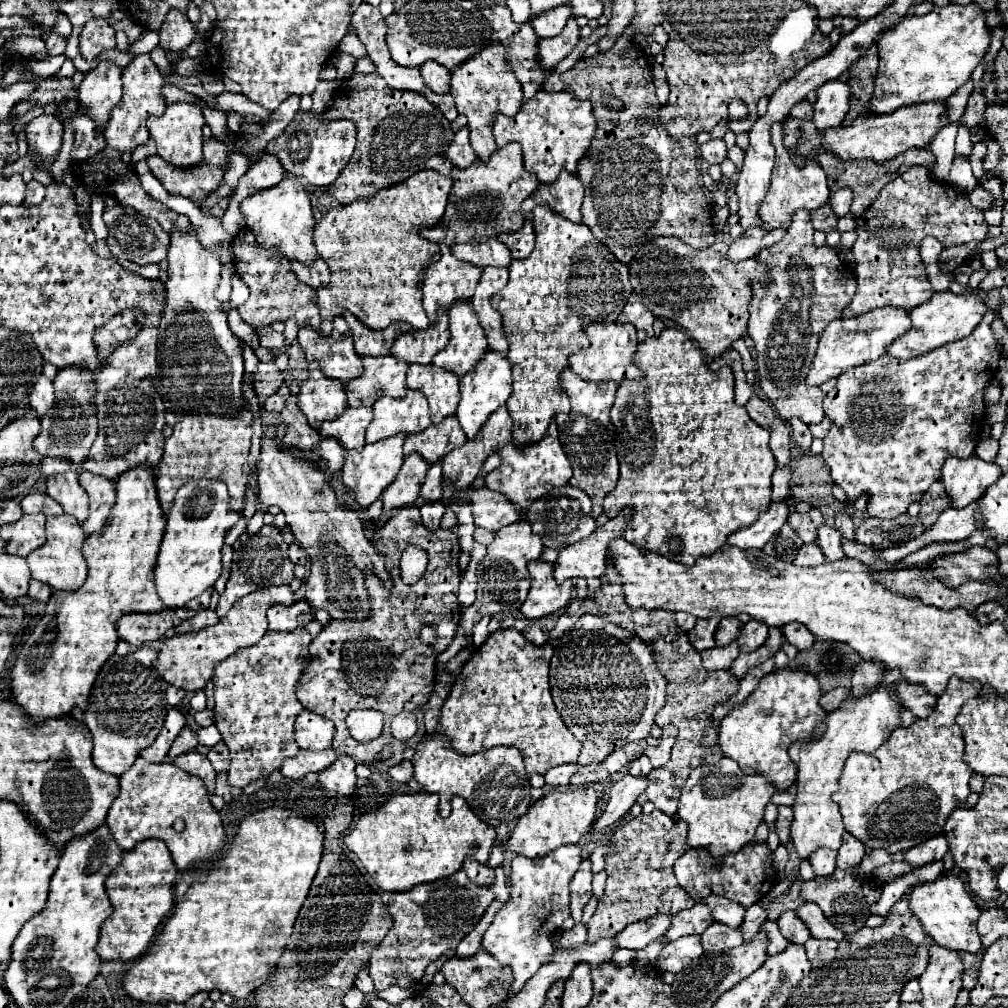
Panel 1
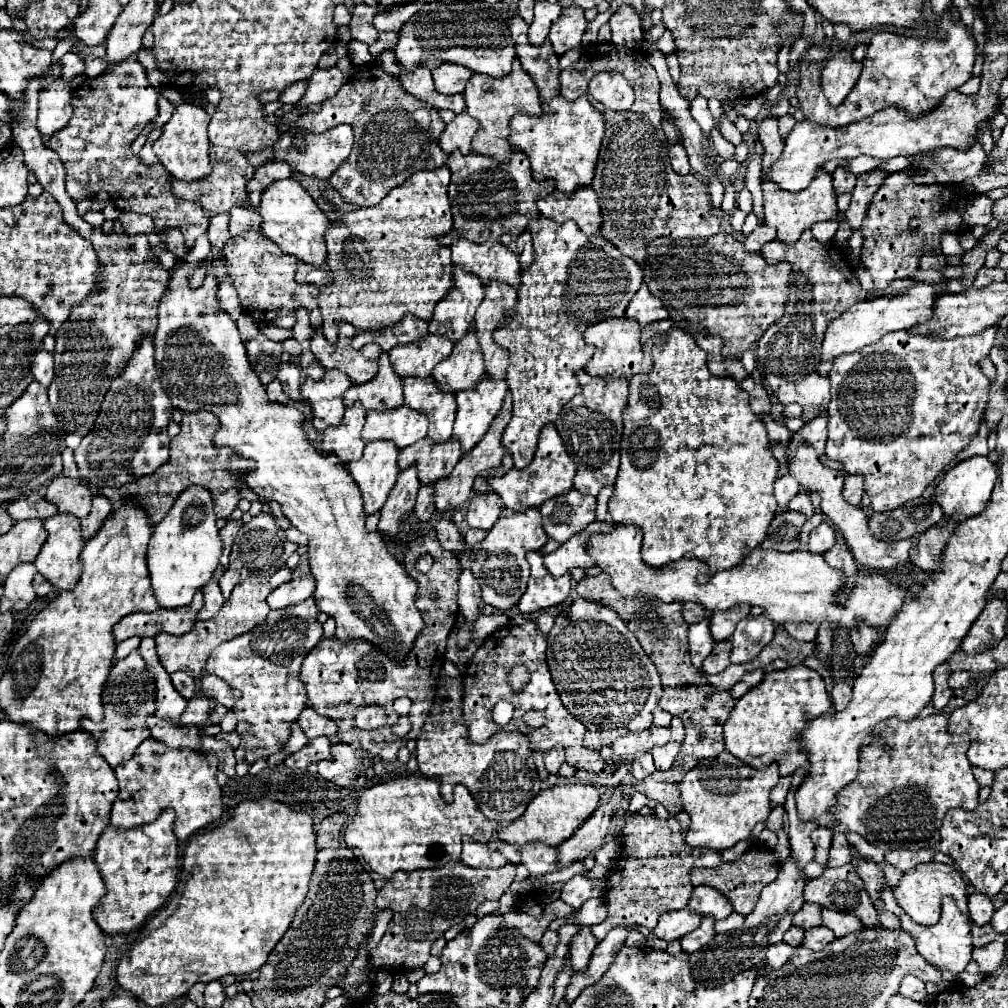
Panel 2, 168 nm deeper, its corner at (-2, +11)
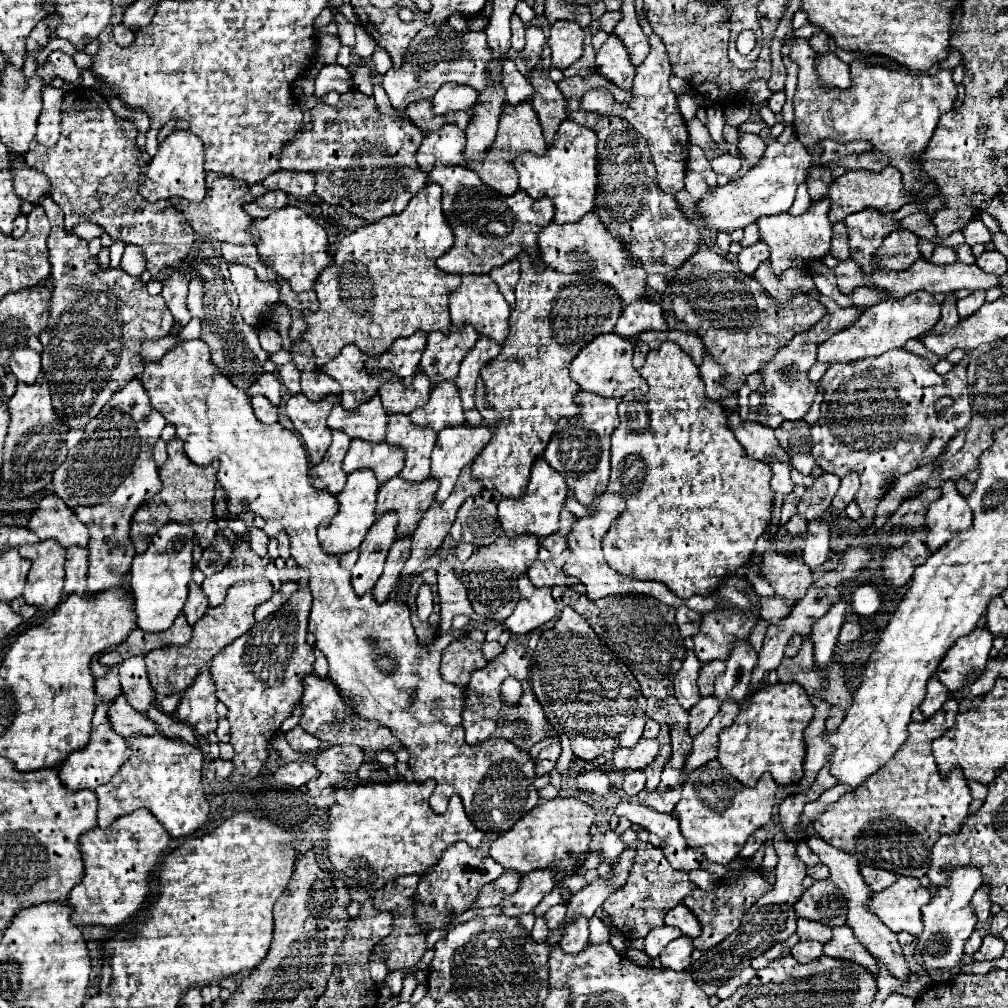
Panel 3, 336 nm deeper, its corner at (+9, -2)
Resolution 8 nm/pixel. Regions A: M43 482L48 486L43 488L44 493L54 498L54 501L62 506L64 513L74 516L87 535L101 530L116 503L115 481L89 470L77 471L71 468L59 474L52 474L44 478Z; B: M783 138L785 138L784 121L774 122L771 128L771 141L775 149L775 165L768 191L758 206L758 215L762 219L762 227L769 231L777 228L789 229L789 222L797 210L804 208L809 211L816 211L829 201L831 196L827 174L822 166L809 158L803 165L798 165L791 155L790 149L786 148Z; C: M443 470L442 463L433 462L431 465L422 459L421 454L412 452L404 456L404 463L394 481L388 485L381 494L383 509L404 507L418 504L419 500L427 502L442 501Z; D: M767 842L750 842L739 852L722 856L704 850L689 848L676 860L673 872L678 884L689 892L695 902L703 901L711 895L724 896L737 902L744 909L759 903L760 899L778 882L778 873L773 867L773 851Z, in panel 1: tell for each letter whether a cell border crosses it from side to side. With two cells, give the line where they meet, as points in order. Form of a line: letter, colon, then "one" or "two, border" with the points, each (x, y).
A: two, border (79, 471), (78, 481), (88, 496), (88, 514), (81, 525)
B: one
C: two, border (429, 465), (419, 487), (418, 496), (420, 499)
D: one

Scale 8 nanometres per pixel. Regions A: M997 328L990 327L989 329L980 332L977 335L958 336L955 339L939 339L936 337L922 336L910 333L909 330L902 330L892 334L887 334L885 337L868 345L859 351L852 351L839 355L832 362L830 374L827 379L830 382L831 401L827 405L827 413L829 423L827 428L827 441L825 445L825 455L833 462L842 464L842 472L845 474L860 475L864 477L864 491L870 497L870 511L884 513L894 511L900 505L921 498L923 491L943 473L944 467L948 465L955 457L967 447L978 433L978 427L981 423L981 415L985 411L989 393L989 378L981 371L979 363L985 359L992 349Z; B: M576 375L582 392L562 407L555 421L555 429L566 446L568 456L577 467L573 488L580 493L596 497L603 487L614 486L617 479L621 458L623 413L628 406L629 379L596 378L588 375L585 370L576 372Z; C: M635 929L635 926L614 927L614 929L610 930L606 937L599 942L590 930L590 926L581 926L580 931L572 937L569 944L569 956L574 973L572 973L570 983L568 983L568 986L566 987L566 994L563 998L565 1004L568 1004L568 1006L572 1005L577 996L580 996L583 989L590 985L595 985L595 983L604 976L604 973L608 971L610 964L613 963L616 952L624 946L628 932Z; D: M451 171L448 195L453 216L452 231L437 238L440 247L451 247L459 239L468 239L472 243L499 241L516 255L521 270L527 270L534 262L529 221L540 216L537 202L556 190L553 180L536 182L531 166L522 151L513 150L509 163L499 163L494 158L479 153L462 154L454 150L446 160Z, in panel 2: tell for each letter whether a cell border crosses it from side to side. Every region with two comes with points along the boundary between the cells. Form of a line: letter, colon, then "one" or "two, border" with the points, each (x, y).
A: one
B: one
C: two, border (599, 942), (591, 952), (584, 969), (582, 971), (574, 971)
D: two, border (528, 230), (524, 229), (515, 236), (505, 233), (499, 240)

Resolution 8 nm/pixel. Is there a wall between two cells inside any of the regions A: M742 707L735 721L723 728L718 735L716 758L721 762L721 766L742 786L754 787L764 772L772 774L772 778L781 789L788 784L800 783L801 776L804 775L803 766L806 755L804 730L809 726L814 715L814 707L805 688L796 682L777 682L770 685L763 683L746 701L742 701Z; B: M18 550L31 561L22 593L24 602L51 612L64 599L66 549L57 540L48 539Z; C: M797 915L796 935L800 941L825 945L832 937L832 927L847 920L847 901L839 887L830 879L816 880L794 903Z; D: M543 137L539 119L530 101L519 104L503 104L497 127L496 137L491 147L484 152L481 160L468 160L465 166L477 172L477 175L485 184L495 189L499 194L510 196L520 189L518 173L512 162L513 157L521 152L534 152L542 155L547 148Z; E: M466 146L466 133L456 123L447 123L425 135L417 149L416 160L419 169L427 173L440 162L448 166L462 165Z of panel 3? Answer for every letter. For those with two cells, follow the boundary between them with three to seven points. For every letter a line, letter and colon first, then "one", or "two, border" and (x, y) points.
A: one
B: one
C: two, border (798, 917), (801, 916), (820, 921), (831, 927)
D: one
E: one

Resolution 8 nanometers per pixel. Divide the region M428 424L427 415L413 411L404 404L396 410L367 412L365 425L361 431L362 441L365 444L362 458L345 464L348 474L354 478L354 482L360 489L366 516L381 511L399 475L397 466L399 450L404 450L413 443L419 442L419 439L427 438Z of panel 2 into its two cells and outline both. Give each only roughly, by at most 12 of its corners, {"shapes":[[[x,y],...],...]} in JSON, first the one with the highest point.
{"shapes":[[[403,404],[367,412],[364,444],[404,450],[427,438],[427,415]],[[381,440],[345,464],[366,516],[380,512],[396,484],[399,450]]]}

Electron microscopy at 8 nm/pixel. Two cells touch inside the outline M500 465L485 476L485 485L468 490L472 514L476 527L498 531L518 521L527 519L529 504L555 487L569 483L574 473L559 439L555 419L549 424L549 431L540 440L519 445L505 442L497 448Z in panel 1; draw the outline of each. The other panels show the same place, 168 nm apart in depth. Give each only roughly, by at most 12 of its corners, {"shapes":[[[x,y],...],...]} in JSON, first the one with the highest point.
{"shapes":[[[555,419],[540,440],[497,448],[485,485],[529,507],[574,473]],[[486,485],[468,490],[476,527],[498,531],[527,507]]]}

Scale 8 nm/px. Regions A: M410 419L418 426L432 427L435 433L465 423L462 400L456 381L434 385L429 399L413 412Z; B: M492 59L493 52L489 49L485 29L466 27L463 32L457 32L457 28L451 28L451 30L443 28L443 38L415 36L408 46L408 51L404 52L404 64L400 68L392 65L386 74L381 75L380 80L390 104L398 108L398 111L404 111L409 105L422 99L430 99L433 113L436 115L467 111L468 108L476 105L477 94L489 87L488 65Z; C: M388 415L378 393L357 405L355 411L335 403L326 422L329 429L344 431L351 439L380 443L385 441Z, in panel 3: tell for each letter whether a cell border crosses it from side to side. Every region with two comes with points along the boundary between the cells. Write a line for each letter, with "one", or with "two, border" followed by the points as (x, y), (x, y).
A: one
B: two, border (477, 93), (469, 85), (447, 81), (436, 90), (430, 99)
C: one

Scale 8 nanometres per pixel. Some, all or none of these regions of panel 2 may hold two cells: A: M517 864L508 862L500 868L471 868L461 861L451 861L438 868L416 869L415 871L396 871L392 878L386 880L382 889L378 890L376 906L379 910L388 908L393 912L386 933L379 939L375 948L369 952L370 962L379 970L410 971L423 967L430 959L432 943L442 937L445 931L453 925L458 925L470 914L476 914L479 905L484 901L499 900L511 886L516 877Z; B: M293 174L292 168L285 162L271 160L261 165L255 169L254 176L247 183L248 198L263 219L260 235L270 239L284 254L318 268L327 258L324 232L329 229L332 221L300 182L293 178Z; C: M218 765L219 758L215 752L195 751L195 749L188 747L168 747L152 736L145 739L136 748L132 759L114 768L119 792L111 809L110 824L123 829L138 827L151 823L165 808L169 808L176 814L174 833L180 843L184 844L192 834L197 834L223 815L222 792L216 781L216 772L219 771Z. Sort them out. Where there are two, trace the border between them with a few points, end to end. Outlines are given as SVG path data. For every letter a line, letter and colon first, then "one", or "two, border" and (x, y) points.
A: one
B: two, border (292, 178), (274, 181), (260, 195), (260, 200), (255, 205)
C: one

